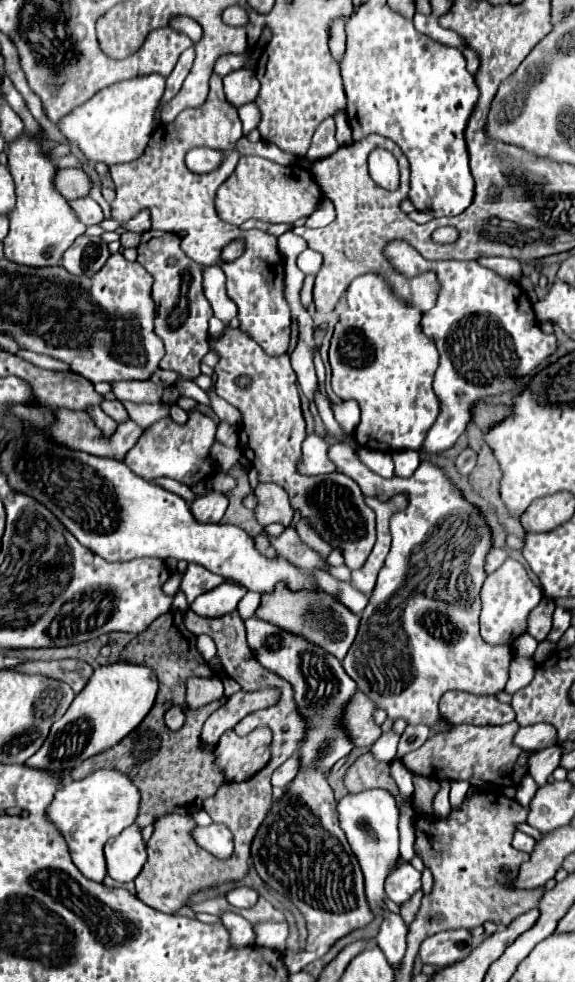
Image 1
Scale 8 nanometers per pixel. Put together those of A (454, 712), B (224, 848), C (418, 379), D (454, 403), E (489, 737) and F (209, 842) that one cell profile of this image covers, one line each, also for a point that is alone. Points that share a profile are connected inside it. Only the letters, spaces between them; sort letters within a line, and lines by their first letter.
A
B F
C
D
E

